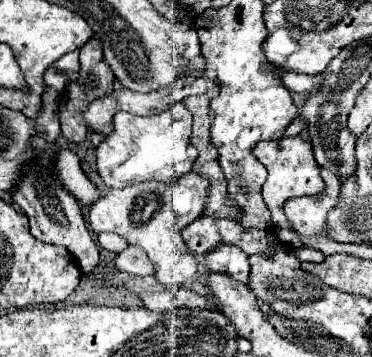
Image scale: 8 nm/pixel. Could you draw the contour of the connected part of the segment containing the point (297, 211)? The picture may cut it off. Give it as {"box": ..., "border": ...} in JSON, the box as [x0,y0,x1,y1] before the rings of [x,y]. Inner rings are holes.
{"box":[284,170,340,236],"border":[[[322,170],[322,178],[326,182],[322,194],[294,198],[284,204],[288,222],[302,236],[328,236],[328,212],[336,208],[336,200],[340,196],[340,180],[328,170]]]}

